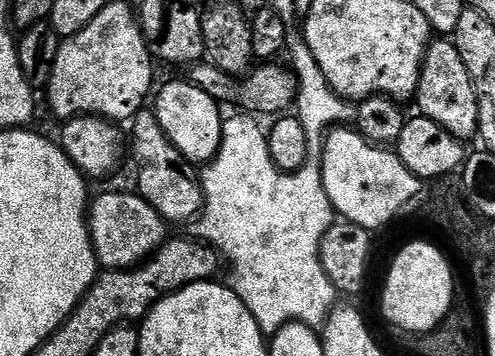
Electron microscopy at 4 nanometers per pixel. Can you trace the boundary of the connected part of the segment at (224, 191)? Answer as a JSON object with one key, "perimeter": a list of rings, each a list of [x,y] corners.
{"perimeter":[[[289,32],[286,53],[296,64],[294,76],[298,86],[298,109],[300,105],[298,116],[302,127],[306,127],[308,152],[312,156],[309,156],[308,162],[296,173],[280,172],[266,155],[248,157],[248,145],[244,142],[244,121],[240,117],[229,116],[224,122],[224,138],[216,152],[216,160],[202,173],[204,207],[198,218],[201,233],[199,236],[215,249],[227,264],[228,261],[232,264],[230,287],[236,292],[238,299],[246,303],[246,311],[254,315],[258,327],[265,335],[277,333],[283,325],[292,321],[313,327],[323,326],[338,304],[334,283],[330,283],[326,271],[322,271],[320,262],[320,240],[334,224],[334,210],[326,195],[320,157],[316,155],[323,154],[324,138],[331,130],[351,126],[356,119],[356,105],[344,97],[339,97],[330,87],[330,83],[326,83],[318,61],[314,59],[310,47],[299,32]]]}

